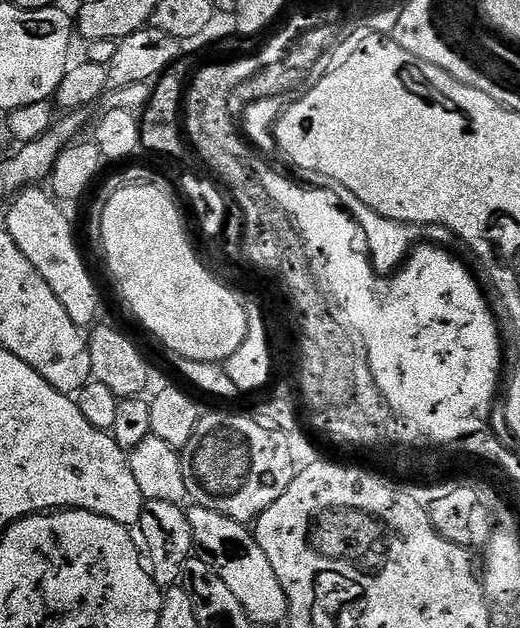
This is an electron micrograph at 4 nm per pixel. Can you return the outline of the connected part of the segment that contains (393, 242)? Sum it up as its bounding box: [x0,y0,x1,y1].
[292,168,458,275]

